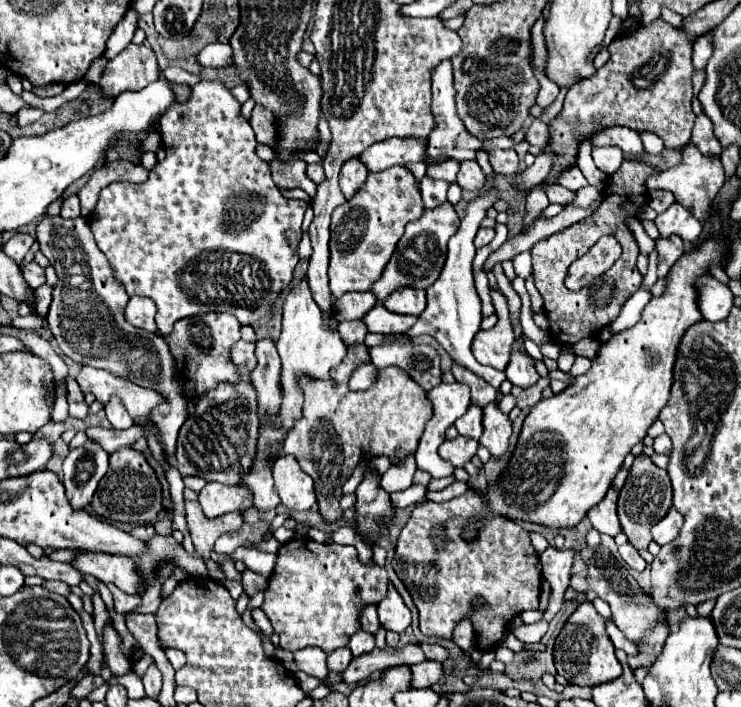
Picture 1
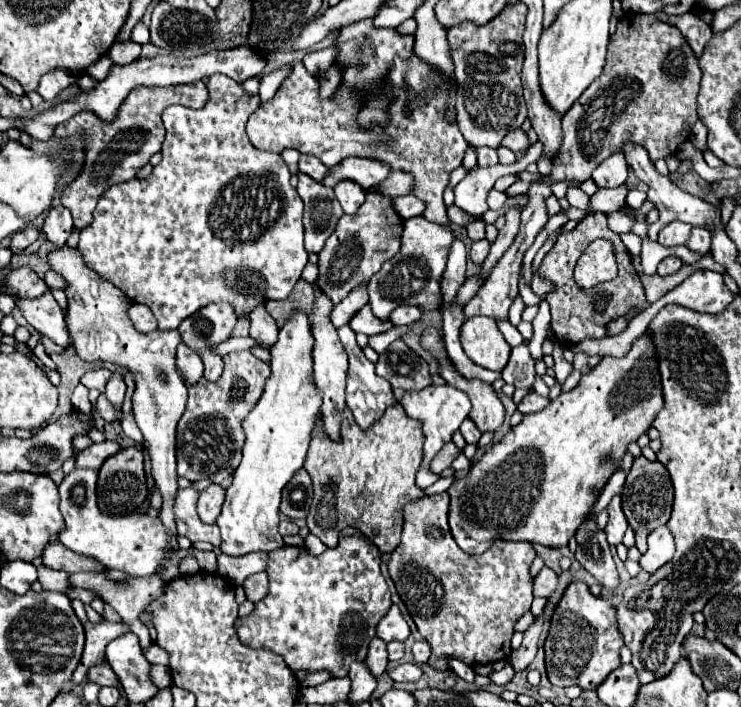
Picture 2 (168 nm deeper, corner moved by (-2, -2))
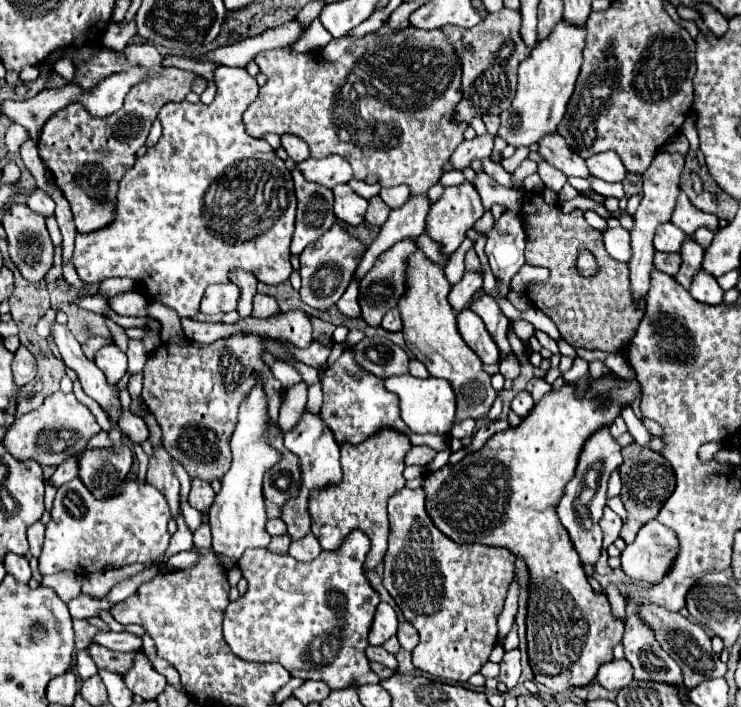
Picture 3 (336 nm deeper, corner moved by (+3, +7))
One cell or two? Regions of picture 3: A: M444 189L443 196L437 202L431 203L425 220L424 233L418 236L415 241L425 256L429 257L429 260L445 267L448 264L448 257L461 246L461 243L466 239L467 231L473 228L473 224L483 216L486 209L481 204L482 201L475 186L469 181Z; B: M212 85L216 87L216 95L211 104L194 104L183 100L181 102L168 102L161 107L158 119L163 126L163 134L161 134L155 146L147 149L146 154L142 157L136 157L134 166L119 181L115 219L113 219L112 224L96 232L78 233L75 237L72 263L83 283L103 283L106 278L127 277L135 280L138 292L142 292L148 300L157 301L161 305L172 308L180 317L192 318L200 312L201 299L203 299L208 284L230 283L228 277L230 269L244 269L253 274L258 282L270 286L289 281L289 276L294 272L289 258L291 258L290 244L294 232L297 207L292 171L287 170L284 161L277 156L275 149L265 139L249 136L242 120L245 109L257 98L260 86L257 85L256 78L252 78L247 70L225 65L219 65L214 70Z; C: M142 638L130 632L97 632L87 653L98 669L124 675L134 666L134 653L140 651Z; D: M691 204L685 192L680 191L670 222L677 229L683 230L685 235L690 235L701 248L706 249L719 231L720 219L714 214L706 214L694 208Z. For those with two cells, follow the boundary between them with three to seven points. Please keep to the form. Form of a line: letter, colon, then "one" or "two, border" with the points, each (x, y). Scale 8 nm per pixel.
A: two, border (424, 233), (437, 245), (441, 254), (447, 258)
B: one
C: two, border (90, 644), (98, 643), (110, 649), (131, 651), (133, 653)
D: two, border (715, 233), (710, 228), (702, 226), (690, 235)

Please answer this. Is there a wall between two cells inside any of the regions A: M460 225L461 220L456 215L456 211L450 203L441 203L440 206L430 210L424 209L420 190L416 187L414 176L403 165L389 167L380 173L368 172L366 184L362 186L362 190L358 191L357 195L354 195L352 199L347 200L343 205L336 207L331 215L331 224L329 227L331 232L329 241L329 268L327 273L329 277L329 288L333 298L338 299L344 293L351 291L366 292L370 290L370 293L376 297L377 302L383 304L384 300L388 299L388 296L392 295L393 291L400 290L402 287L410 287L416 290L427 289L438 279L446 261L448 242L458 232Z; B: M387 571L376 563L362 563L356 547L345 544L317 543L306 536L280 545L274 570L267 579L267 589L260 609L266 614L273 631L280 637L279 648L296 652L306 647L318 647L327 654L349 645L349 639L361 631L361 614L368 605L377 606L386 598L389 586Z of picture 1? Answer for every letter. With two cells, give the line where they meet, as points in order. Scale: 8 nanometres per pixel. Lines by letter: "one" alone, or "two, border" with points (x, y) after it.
A: two, border (425, 210), (405, 226), (391, 257), (382, 273), (370, 286), (370, 290)
B: one

